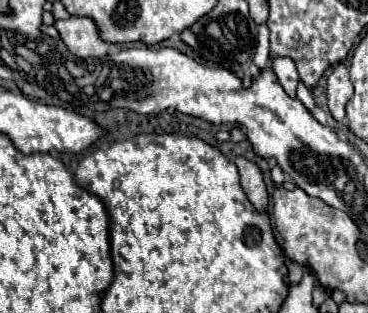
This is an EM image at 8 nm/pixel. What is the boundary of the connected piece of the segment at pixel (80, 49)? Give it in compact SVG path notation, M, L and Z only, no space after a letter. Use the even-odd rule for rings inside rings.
M68 17L56 21L62 41L76 57L104 57L110 51L110 43L100 39L100 31L90 17Z

